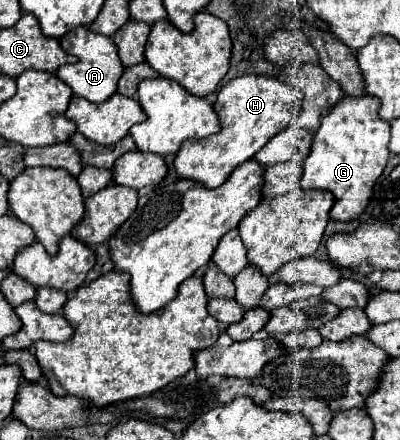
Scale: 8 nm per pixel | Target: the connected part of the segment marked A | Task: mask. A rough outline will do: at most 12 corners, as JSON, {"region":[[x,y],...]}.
{"region":[[87,28],[61,38],[79,58],[57,76],[99,104],[115,94],[123,64],[115,42]]}

